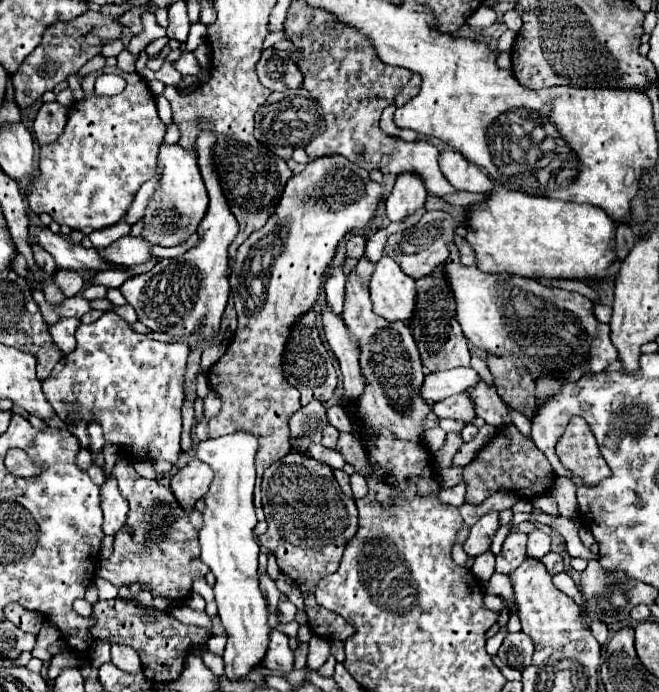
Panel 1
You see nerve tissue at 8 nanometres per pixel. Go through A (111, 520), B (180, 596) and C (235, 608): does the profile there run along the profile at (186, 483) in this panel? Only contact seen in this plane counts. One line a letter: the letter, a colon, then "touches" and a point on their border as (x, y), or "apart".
A: apart
B: touches (178, 501)
C: touches (210, 468)

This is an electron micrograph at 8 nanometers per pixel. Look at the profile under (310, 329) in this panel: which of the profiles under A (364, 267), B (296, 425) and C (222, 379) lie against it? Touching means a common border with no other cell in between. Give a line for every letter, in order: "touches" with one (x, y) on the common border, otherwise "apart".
A: apart
B: touches (311, 401)
C: touches (281, 358)

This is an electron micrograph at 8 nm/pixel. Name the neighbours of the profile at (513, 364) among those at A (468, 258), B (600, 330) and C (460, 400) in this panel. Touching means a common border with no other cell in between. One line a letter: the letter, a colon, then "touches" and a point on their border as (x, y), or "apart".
A: apart
B: touches (517, 357)
C: apart

